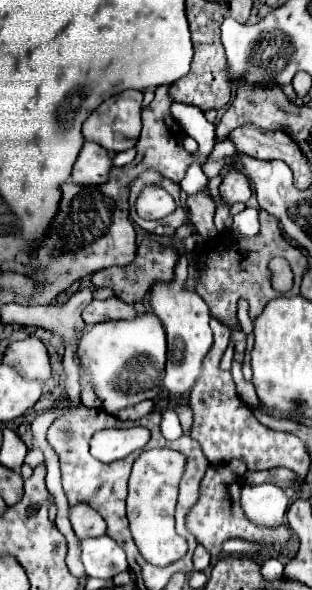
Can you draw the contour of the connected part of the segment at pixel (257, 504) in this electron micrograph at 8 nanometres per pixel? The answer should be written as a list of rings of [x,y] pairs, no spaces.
[[[242,484],[240,504],[252,524],[276,530],[276,526],[284,524],[288,512],[288,494],[274,484]]]

